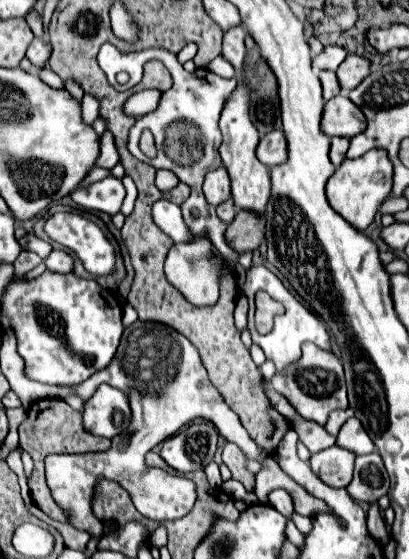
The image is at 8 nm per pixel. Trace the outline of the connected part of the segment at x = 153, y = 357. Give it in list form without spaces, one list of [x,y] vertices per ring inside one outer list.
[[[136,320],[132,326],[128,326],[122,334],[120,346],[116,350],[116,356],[108,364],[108,368],[102,368],[94,372],[86,382],[82,382],[78,388],[64,388],[64,386],[46,386],[44,384],[44,398],[66,398],[68,394],[76,394],[82,400],[90,398],[90,390],[96,390],[102,382],[116,386],[118,390],[126,392],[132,402],[132,424],[126,428],[126,432],[118,434],[112,440],[112,446],[106,452],[88,452],[88,454],[52,454],[46,458],[46,480],[48,488],[52,490],[52,498],[60,508],[68,514],[68,522],[74,528],[86,528],[92,534],[102,532],[102,522],[96,520],[92,512],[92,492],[96,488],[98,478],[114,480],[122,488],[126,488],[132,496],[132,502],[140,514],[146,518],[164,522],[164,520],[176,520],[186,516],[196,500],[196,488],[194,482],[184,476],[174,476],[158,468],[148,468],[144,464],[146,452],[152,450],[152,446],[164,442],[172,434],[176,434],[182,426],[190,424],[196,418],[210,420],[218,428],[218,432],[228,440],[240,446],[240,450],[262,464],[262,472],[256,474],[256,496],[260,502],[268,502],[268,492],[274,488],[284,488],[292,500],[294,510],[302,516],[312,516],[312,512],[326,510],[326,504],[322,500],[316,500],[310,496],[300,484],[296,484],[290,476],[286,476],[278,462],[264,454],[258,444],[248,436],[244,426],[240,424],[238,416],[228,408],[220,392],[212,386],[208,380],[206,368],[202,366],[202,360],[198,356],[198,350],[188,338],[184,338],[180,332],[166,324],[156,322],[142,322]]]

